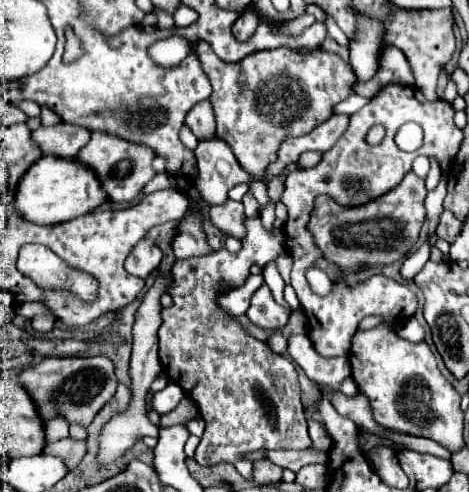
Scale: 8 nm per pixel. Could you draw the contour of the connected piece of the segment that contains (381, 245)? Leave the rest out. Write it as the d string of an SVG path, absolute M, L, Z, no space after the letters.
M409 172L395 190L365 206L343 208L329 196L319 196L307 228L315 236L323 256L343 270L355 270L355 266L387 266L407 256L417 242L419 230L425 222L425 196L425 180L413 172Z

